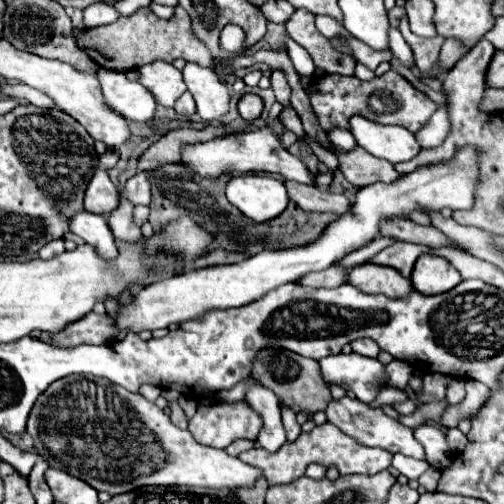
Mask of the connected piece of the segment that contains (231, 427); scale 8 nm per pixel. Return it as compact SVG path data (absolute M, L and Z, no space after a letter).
M219 402L213 406L197 408L197 414L189 420L189 432L199 444L213 446L213 448L227 448L237 438L249 438L255 440L257 432L261 428L261 418L257 412L253 412L245 402Z

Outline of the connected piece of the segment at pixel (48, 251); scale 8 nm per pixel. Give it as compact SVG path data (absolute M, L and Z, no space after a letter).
M51 240L51 242L47 242L37 254L39 254L39 258L49 260L49 258L59 256L61 252L63 252L63 240Z

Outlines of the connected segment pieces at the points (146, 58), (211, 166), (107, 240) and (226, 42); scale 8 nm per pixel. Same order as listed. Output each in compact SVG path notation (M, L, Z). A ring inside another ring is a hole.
M177 6L173 18L163 20L157 18L151 8L139 8L135 14L131 16L123 16L113 24L107 26L97 26L97 28L87 28L87 30L75 30L73 32L75 44L89 54L91 60L95 60L101 68L107 70L115 70L115 72L127 72L139 66L145 66L153 60L165 60L165 62L173 62L177 56L187 60L187 62L195 62L203 68L211 68L213 66L213 58L209 48L195 36L193 26L191 26L191 18L189 14Z
M276 101L263 128L257 128L257 130L251 130L251 132L241 132L241 134L229 134L225 138L215 138L211 142L203 142L203 144L195 144L195 146L187 144L181 152L181 162L189 164L189 168L201 172L201 176L217 178L221 172L233 172L233 174L273 172L273 174L281 174L285 180L295 180L295 182L307 184L307 186L317 186L317 176L311 174L307 170L307 166L297 156L293 156L289 150L285 150L281 146L281 142L269 132L268 125L279 116L282 109L283 106Z
M81 210L69 220L69 230L73 234L81 236L87 244L93 244L97 248L97 252L101 252L101 256L105 256L105 260L109 256L117 256L115 238L113 238L113 234L107 226L107 220L103 216Z
M227 24L223 30L221 30L221 36L219 36L219 48L223 52L229 52L229 54L241 54L243 52L243 30L234 24Z

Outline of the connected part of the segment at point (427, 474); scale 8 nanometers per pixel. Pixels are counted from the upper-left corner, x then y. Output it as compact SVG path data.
M430 466L430 468L425 471L419 478L419 484L427 492L433 492L437 488L439 478L441 477L441 471L435 467Z

